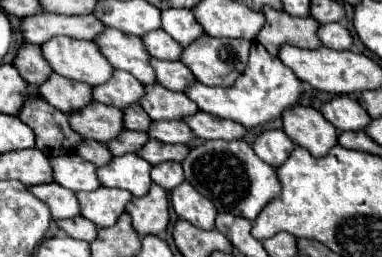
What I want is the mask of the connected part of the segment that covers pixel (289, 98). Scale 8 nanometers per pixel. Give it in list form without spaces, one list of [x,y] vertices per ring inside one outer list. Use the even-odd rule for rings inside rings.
[[[254,42],[250,48],[250,60],[246,70],[238,76],[238,80],[232,86],[206,86],[200,82],[192,82],[184,90],[184,94],[190,100],[194,100],[202,112],[240,122],[244,128],[254,128],[268,120],[280,118],[282,110],[298,104],[302,90],[300,90],[300,80],[294,76],[294,72],[286,68],[276,56],[268,54],[264,46],[260,44],[256,46]]]

